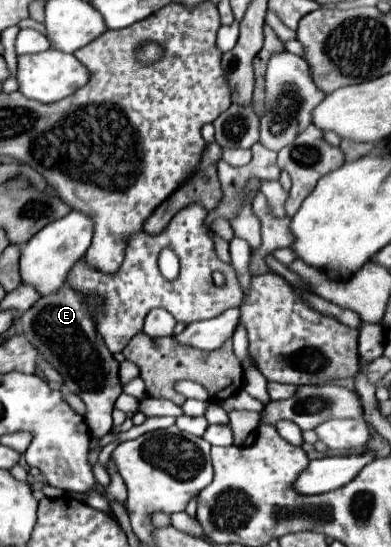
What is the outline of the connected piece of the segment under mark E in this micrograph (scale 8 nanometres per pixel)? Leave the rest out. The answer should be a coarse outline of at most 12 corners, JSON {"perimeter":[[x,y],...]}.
{"perimeter":[[64,283],[20,315],[22,335],[110,433],[120,363],[104,303]]}

